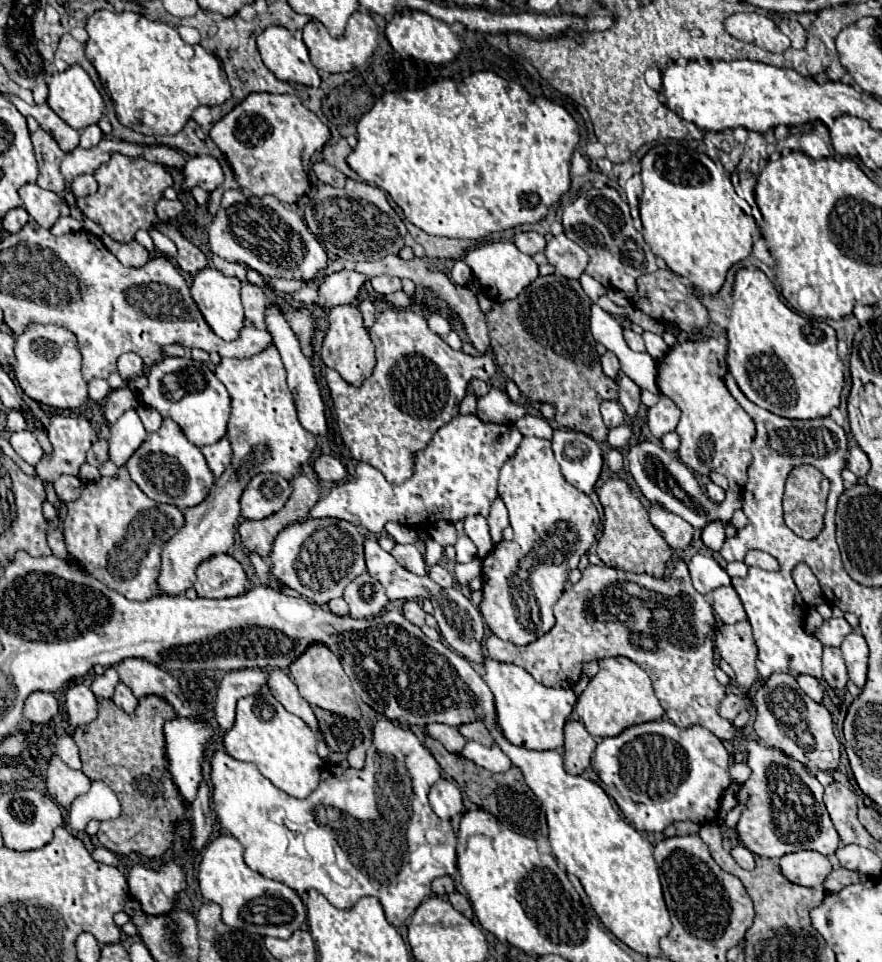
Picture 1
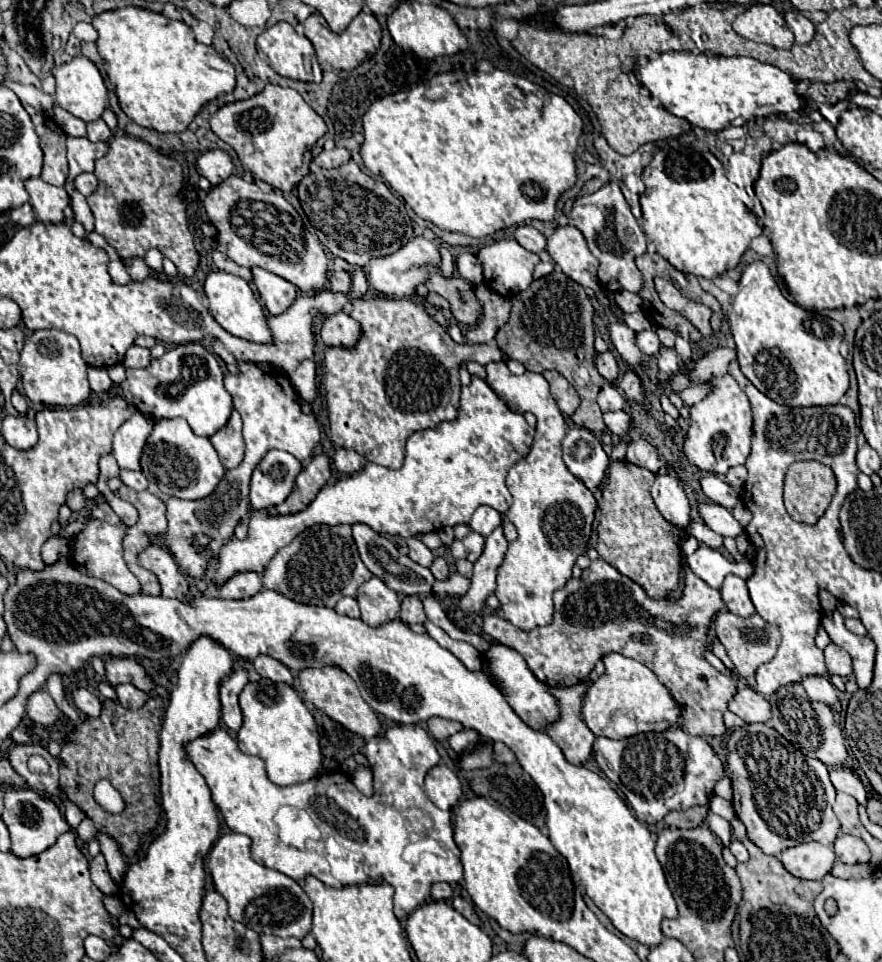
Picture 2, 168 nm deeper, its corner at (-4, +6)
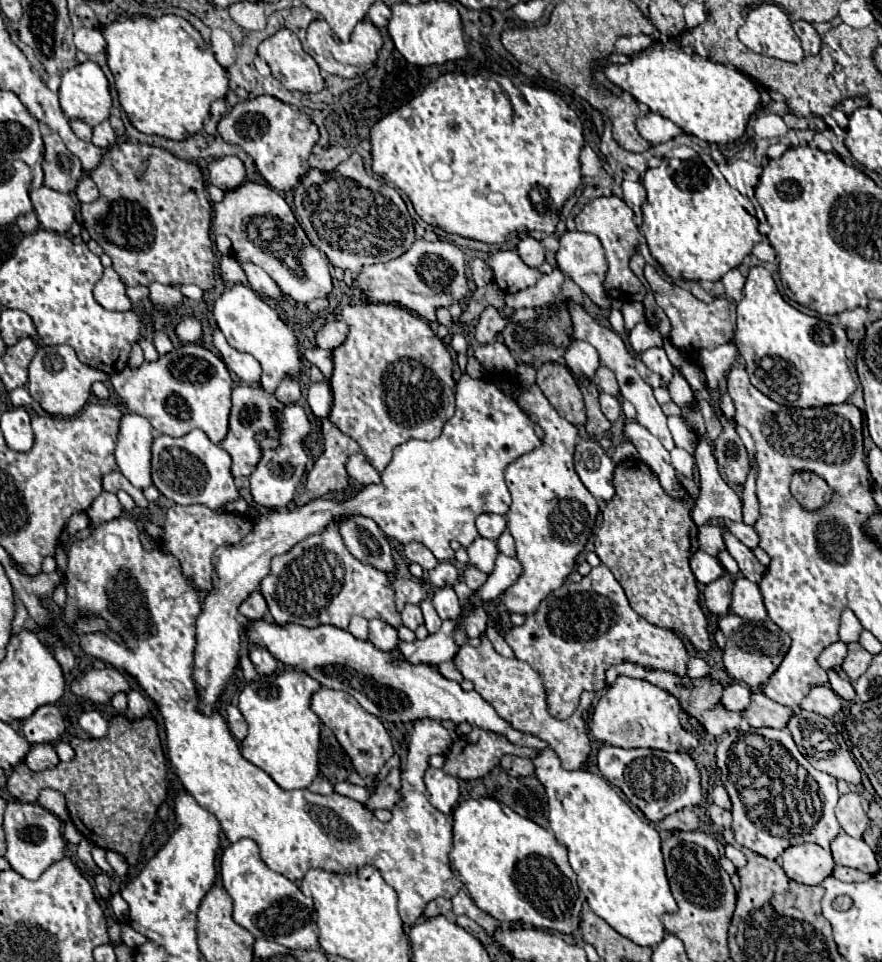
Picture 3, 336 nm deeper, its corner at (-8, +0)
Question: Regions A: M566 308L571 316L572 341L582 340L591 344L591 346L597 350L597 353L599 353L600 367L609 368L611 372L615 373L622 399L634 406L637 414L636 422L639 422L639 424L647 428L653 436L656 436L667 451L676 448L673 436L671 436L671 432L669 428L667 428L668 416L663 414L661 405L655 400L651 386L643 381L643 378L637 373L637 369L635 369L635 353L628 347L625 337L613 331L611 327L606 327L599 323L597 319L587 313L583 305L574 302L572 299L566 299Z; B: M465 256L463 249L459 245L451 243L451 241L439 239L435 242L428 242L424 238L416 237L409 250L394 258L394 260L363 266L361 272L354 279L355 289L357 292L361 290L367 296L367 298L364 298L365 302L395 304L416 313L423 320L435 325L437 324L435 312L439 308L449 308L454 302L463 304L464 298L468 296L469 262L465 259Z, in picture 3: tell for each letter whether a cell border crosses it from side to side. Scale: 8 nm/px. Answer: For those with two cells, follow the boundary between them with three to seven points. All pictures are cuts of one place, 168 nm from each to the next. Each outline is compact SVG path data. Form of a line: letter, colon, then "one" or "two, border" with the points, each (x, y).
A: one
B: one

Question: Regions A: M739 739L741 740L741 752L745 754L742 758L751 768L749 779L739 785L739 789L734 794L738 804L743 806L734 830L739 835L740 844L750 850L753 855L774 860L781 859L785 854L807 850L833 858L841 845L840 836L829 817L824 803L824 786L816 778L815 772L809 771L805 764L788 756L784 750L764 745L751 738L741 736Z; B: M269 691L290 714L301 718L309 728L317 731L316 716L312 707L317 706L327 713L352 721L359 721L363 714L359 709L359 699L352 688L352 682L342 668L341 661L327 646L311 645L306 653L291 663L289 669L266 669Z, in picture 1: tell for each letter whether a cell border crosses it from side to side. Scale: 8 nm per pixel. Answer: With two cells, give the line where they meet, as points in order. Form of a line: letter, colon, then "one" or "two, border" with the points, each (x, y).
A: one
B: two, border (287, 670), (286, 672), (293, 680), (298, 693), (312, 706)

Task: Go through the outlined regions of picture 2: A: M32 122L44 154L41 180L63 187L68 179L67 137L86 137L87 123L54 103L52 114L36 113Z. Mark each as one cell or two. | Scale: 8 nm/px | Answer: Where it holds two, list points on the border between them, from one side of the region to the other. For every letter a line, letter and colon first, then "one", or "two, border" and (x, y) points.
A: two, border (50, 115), (52, 120), (68, 136)

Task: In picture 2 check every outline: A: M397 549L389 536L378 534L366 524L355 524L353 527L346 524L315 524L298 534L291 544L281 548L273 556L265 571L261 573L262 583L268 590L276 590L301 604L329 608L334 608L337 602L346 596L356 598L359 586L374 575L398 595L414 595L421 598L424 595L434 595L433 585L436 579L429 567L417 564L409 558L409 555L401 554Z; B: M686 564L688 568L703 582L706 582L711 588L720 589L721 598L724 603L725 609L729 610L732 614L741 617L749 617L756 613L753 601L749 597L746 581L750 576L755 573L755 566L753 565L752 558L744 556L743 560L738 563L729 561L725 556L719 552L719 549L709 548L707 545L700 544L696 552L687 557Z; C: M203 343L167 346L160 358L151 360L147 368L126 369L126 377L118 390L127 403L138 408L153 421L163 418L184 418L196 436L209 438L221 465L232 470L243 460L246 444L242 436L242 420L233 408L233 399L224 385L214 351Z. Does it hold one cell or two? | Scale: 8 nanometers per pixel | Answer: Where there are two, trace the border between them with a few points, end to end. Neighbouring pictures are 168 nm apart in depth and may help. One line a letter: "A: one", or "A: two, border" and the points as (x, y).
A: two, border (352, 527), (351, 534), (358, 549), (360, 559), (374, 574)
B: two, border (745, 581), (739, 575), (731, 573), (723, 580), (720, 588)
C: two, border (234, 409), (226, 423), (208, 437)

